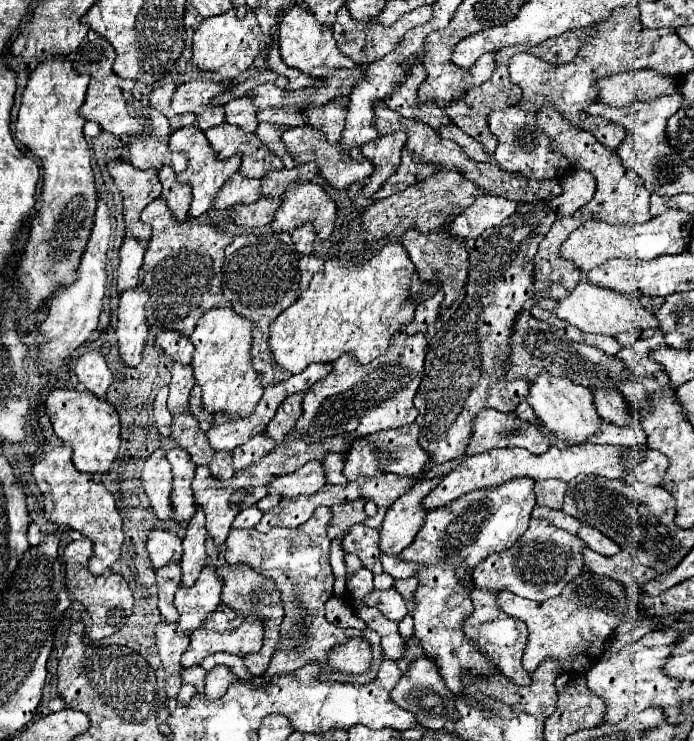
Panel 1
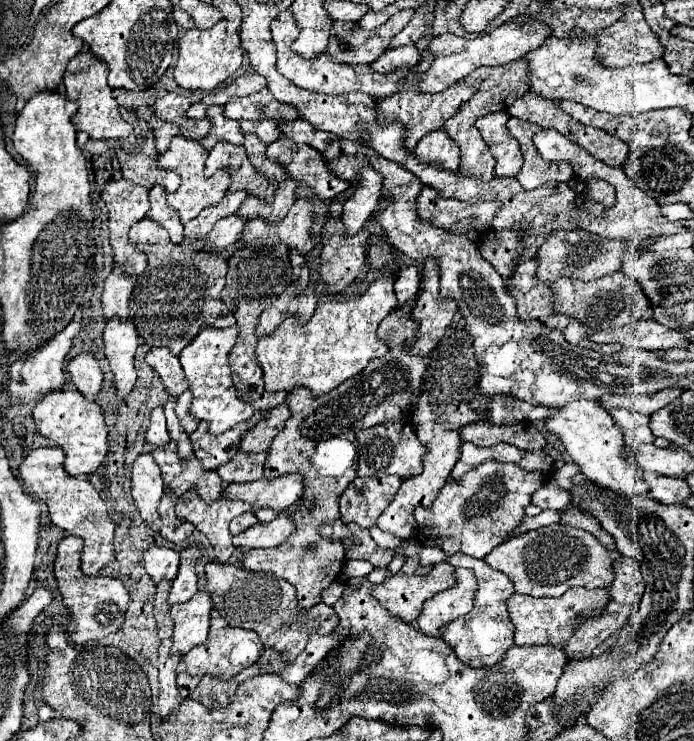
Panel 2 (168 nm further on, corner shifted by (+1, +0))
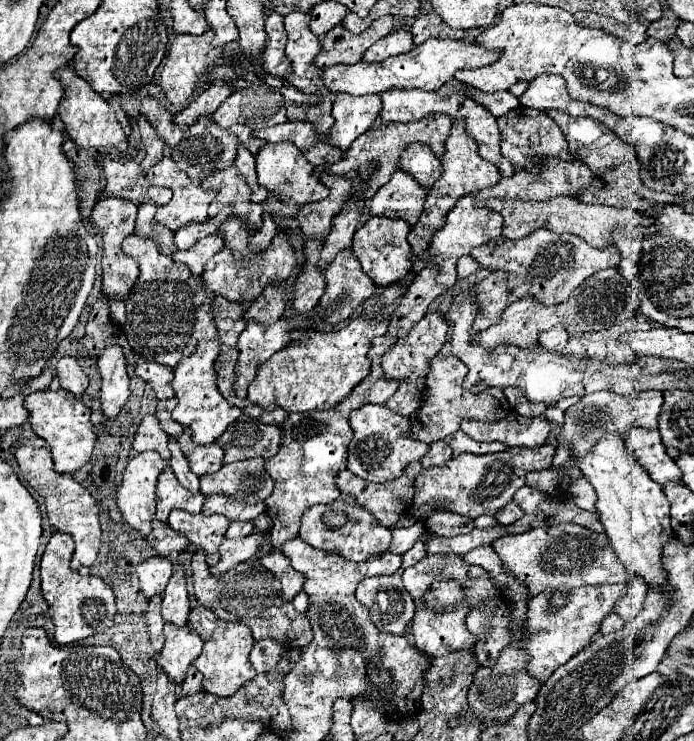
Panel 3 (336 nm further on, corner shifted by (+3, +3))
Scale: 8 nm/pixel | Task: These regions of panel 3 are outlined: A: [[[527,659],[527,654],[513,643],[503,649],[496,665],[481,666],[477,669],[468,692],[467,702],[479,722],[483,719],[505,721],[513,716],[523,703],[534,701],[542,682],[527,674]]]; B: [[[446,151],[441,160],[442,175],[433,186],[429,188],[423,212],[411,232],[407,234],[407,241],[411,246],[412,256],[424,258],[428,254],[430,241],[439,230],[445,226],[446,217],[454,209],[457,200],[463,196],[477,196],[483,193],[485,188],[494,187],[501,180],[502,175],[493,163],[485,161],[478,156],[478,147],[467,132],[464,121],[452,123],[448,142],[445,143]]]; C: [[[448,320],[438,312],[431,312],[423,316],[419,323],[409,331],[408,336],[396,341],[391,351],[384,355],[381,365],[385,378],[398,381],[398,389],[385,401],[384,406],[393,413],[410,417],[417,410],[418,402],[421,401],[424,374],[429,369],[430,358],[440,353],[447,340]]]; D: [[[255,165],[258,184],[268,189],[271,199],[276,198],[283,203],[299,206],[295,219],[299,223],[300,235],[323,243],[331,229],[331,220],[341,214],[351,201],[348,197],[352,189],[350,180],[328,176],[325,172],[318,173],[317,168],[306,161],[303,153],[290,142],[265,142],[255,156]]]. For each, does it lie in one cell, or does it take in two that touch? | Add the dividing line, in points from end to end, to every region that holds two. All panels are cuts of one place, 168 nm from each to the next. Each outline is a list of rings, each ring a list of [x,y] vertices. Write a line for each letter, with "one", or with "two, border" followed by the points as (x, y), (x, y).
A: one
B: one
C: one
D: two, border (319, 173), (318, 180), (328, 190), (327, 195), (314, 202), (307, 202), (299, 206)

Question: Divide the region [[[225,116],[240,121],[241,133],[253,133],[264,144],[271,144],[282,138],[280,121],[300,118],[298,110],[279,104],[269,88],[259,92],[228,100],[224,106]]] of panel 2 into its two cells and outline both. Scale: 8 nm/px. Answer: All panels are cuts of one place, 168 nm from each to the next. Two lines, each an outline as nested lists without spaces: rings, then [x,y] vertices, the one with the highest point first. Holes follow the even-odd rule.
[[[263,88],[259,92],[228,100],[224,106],[225,116],[233,120],[263,120],[275,119],[277,121],[296,120],[300,118],[298,110],[293,110],[289,106],[279,104],[278,100],[271,94],[269,88]]]
[[[275,119],[263,120],[240,120],[241,133],[253,133],[260,138],[264,144],[271,144],[282,138],[282,130],[280,128],[280,121]]]

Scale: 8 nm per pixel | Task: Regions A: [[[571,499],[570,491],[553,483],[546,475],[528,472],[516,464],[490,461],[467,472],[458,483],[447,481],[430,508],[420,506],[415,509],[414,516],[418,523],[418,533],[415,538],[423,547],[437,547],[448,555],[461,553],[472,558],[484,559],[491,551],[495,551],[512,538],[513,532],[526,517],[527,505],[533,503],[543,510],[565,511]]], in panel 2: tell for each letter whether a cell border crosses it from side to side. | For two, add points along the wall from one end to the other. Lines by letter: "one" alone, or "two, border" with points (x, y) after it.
A: two, border (550, 479), (546, 480), (532, 494), (532, 502)

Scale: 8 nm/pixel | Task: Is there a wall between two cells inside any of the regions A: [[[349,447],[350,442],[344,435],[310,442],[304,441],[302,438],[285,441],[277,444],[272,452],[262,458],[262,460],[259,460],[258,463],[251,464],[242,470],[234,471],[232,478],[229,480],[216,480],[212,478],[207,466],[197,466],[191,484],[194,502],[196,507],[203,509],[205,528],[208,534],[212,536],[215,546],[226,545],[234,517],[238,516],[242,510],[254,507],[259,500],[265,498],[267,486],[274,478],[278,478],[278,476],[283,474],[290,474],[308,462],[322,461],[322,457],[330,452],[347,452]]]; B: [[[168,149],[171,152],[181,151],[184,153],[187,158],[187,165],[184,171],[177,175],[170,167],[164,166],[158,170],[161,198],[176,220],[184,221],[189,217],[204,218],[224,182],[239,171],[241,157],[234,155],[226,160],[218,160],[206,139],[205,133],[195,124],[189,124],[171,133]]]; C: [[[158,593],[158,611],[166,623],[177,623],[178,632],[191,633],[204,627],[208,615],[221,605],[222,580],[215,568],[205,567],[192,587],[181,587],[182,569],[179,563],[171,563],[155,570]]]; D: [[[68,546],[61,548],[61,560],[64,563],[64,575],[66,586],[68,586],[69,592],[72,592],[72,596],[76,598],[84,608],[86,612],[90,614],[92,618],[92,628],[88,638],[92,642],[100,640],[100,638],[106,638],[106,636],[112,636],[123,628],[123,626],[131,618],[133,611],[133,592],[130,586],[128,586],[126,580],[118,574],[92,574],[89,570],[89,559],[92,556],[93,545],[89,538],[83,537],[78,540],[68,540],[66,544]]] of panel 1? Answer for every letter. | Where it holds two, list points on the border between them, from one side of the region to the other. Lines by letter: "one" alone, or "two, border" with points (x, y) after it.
A: one
B: two, border (177, 175), (176, 179), (180, 183), (190, 187), (191, 200), (186, 215), (188, 217)
C: two, border (180, 587), (176, 590), (173, 598), (173, 606), (178, 615), (177, 622)
D: one

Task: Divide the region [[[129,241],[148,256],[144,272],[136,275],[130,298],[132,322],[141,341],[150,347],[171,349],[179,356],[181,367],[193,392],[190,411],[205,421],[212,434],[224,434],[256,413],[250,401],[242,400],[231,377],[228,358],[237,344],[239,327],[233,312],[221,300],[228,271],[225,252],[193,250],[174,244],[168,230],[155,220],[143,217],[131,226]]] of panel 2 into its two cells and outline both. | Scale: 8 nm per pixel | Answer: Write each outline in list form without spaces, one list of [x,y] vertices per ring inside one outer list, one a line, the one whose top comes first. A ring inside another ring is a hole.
[[[147,217],[133,224],[128,235],[129,241],[148,256],[144,272],[136,275],[130,298],[131,319],[141,341],[150,347],[164,346],[178,355],[203,325],[215,328],[236,325],[235,315],[221,300],[228,271],[225,252],[193,250],[191,246],[174,244],[168,230]]]
[[[203,325],[198,335],[193,337],[193,340],[178,354],[188,382],[188,389],[193,392],[191,414],[198,420],[205,421],[209,425],[209,432],[216,435],[224,434],[226,430],[249,420],[256,413],[250,401],[242,400],[242,397],[238,395],[231,377],[228,358],[231,349],[237,344],[238,337],[239,327],[236,325],[226,328]]]

